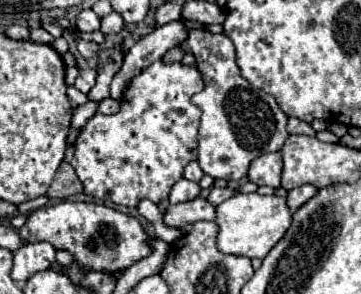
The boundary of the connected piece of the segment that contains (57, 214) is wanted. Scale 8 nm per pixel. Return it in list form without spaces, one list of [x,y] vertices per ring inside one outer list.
[[[59,202],[43,206],[29,214],[25,226],[19,230],[19,236],[25,242],[45,240],[55,250],[71,252],[83,272],[105,272],[115,278],[119,278],[131,264],[153,252],[151,236],[137,218],[93,202]]]

